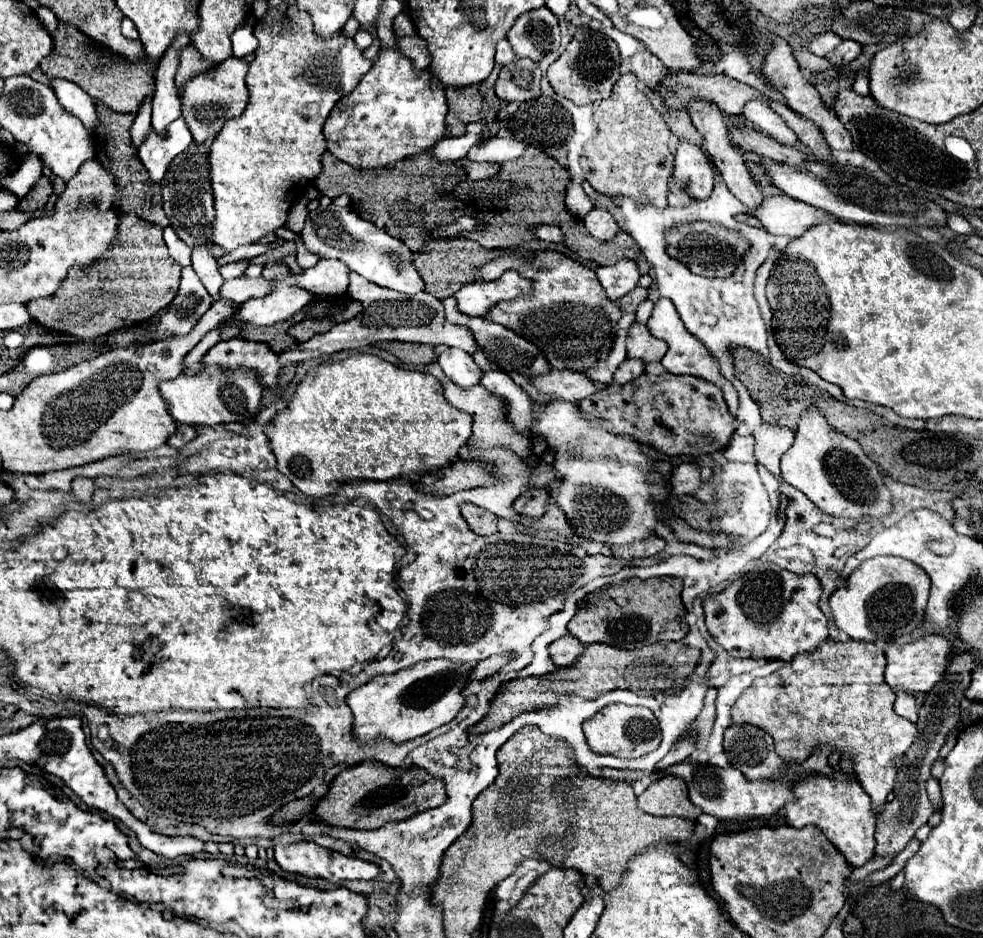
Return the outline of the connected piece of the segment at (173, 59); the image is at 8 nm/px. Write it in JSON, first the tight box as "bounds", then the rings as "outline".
{"bounds":[151,30,191,132],"outline":[[[181,30],[157,66],[155,94],[153,94],[153,122],[151,122],[151,126],[157,132],[165,132],[165,128],[181,116],[181,104],[179,104],[179,96],[177,96],[175,74],[177,74],[181,50],[189,44],[191,44],[189,32]]]}

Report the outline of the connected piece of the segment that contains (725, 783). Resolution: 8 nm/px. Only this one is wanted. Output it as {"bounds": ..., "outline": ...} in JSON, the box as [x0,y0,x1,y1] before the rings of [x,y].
{"bounds":[661,746,831,820],"outline":[[[827,746],[813,748],[813,754],[803,764],[793,766],[793,772],[785,772],[779,780],[757,780],[757,782],[751,782],[733,766],[717,768],[717,766],[709,766],[709,764],[691,764],[687,760],[665,768],[661,774],[671,774],[671,776],[683,778],[685,784],[687,784],[687,790],[689,790],[689,800],[693,804],[697,804],[705,814],[711,814],[711,816],[717,816],[717,818],[723,818],[723,820],[757,818],[757,816],[775,814],[783,804],[787,804],[787,800],[791,800],[789,782],[795,776],[807,774],[807,772],[831,774],[829,754],[831,754],[831,750]]]}

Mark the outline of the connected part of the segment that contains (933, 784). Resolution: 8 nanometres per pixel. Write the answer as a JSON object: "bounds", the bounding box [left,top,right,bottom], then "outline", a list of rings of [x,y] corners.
{"bounds":[927,776,943,810],"outline":[[[933,776],[927,780],[927,794],[929,794],[929,800],[935,806],[935,810],[939,810],[943,802],[941,802],[941,792],[939,792],[939,780]]]}

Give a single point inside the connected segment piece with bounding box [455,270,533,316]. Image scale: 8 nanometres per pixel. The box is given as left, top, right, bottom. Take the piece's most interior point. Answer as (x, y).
(476, 299)

